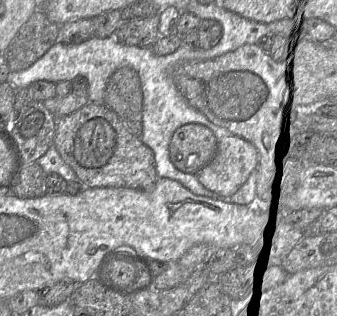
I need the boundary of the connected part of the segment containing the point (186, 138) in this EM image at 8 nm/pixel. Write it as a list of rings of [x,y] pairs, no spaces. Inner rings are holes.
[[[188,123],[173,134],[169,155],[174,166],[185,173],[198,173],[214,157],[218,140],[214,132],[200,123]]]

